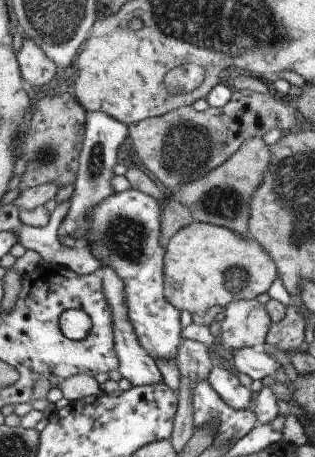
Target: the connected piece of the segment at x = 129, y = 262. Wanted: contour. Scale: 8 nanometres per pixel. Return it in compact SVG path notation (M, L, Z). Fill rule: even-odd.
M132 188L112 195L99 205L89 217L91 234L84 242L88 244L93 255L101 264L106 261L109 265L114 265L118 274L121 274L124 279L127 286L129 313L133 318L140 342L147 348L147 351L155 360L161 358L175 358L177 360L182 340L181 310L175 307L165 295L165 256L167 246L164 247L161 244L163 208L163 202Z

